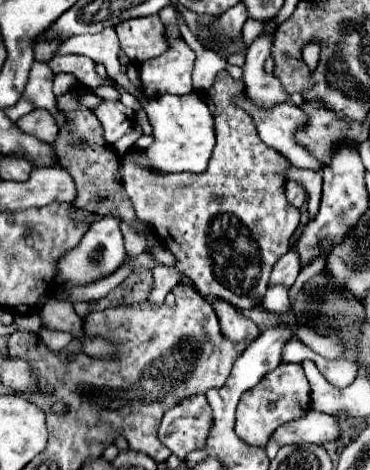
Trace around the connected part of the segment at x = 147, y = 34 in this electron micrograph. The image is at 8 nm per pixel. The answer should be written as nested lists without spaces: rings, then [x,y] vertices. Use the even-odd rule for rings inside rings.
[[[145,16],[135,20],[125,20],[117,28],[121,50],[129,56],[133,64],[155,58],[167,48],[165,32],[159,16]]]

